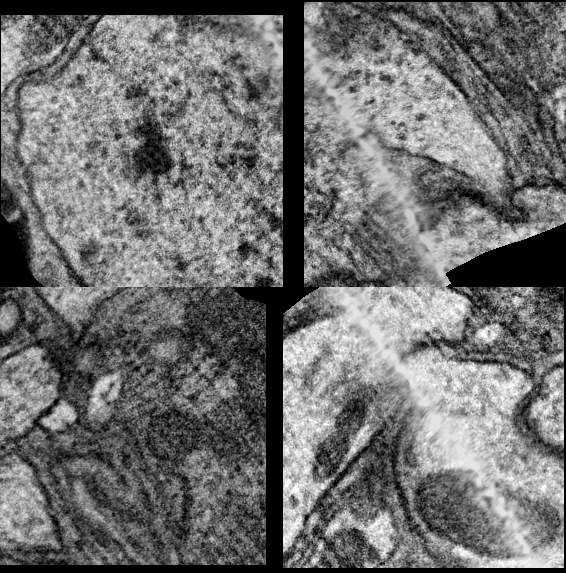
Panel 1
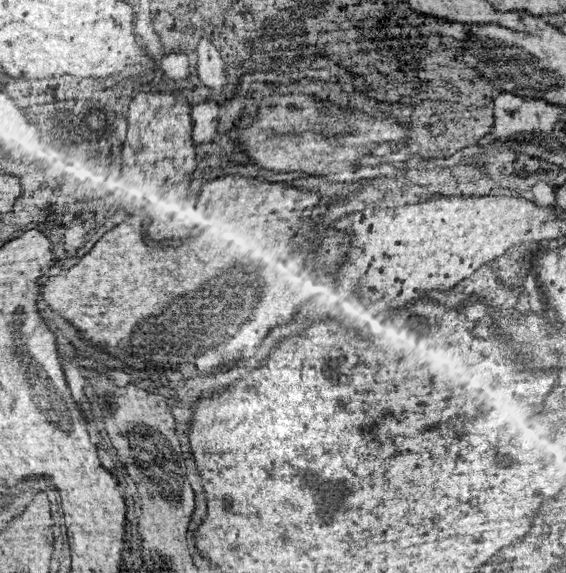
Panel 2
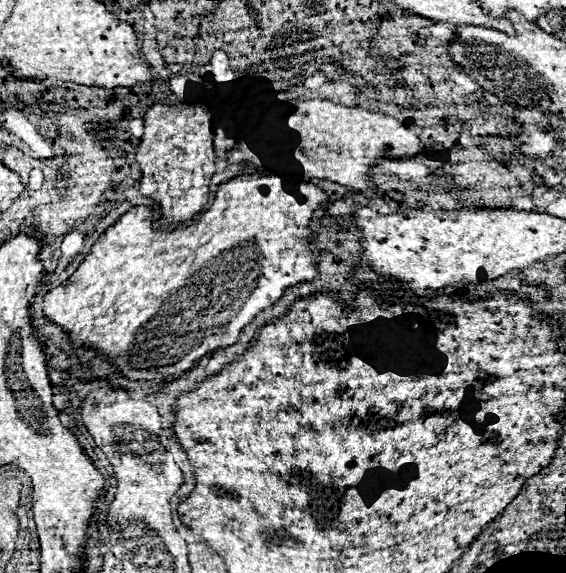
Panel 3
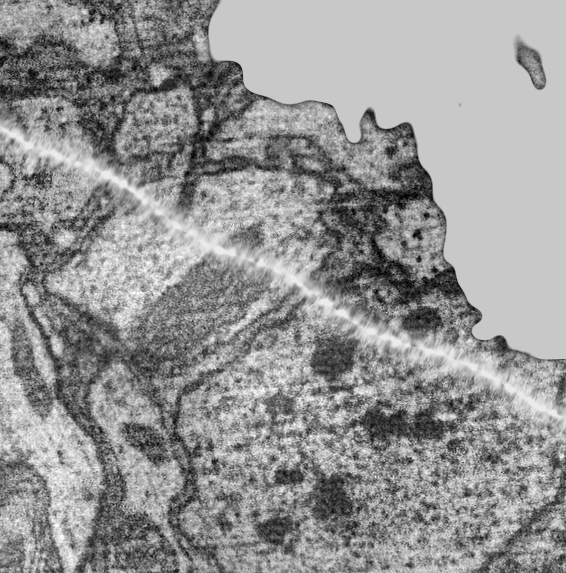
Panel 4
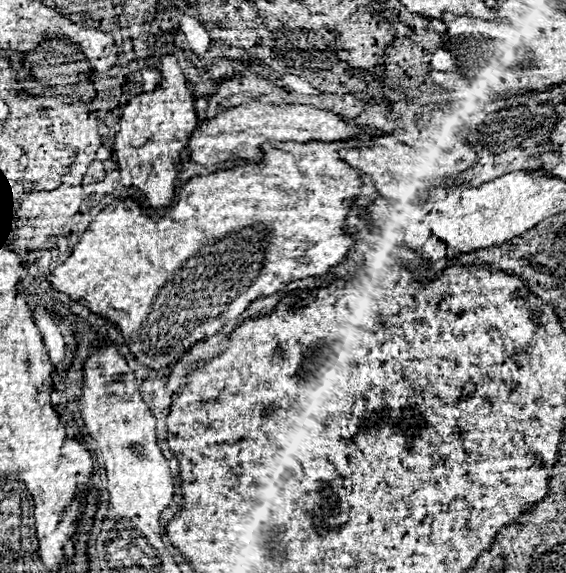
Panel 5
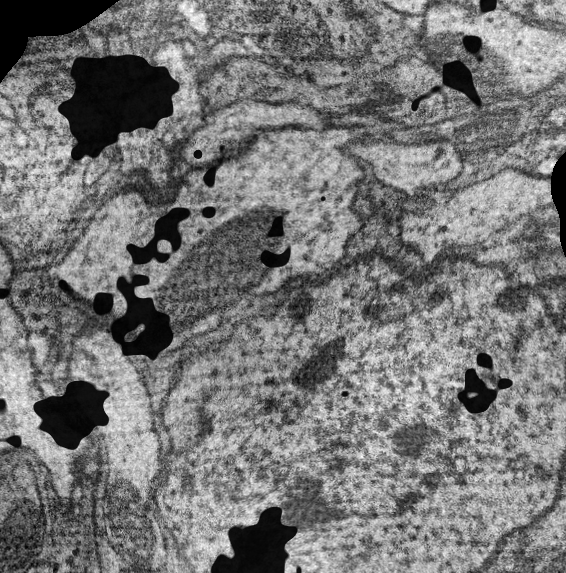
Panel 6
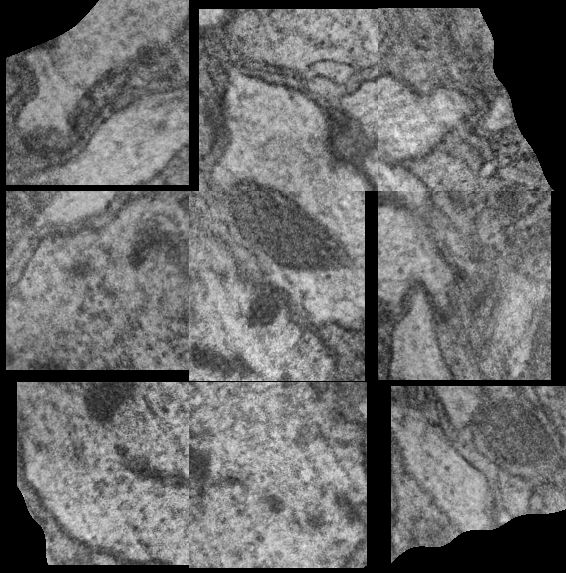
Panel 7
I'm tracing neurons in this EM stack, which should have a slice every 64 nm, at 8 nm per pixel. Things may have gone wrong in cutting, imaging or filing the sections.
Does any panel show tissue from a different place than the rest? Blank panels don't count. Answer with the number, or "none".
none

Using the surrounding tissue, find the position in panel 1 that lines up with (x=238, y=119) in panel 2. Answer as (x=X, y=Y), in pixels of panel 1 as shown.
(x=81, y=445)

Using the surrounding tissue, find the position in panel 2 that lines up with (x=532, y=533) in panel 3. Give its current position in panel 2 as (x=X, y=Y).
(x=555, y=561)

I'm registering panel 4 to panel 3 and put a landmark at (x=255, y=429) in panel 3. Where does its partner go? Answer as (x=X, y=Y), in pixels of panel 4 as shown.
(x=257, y=432)

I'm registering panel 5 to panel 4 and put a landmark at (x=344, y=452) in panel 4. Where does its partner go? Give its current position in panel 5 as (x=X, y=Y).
(x=336, y=447)

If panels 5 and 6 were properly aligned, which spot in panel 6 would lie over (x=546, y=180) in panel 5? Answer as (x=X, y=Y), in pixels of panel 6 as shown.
(x=524, y=182)

